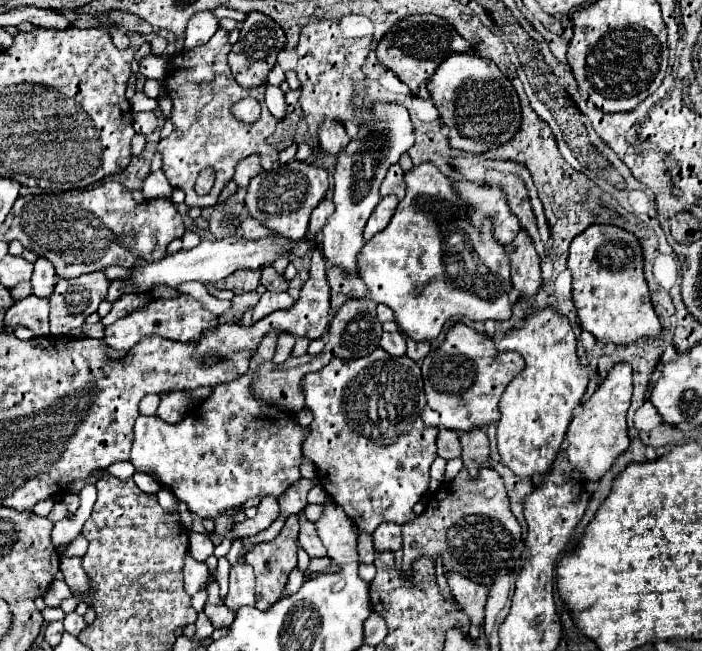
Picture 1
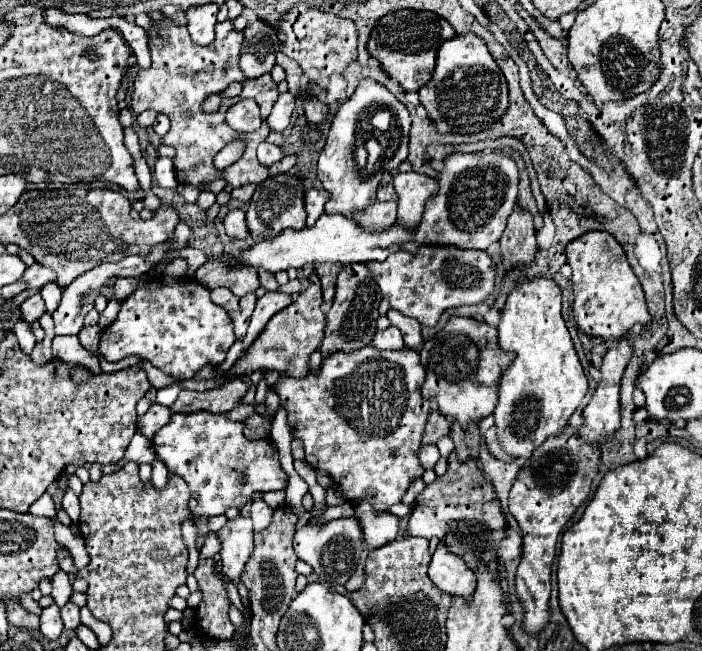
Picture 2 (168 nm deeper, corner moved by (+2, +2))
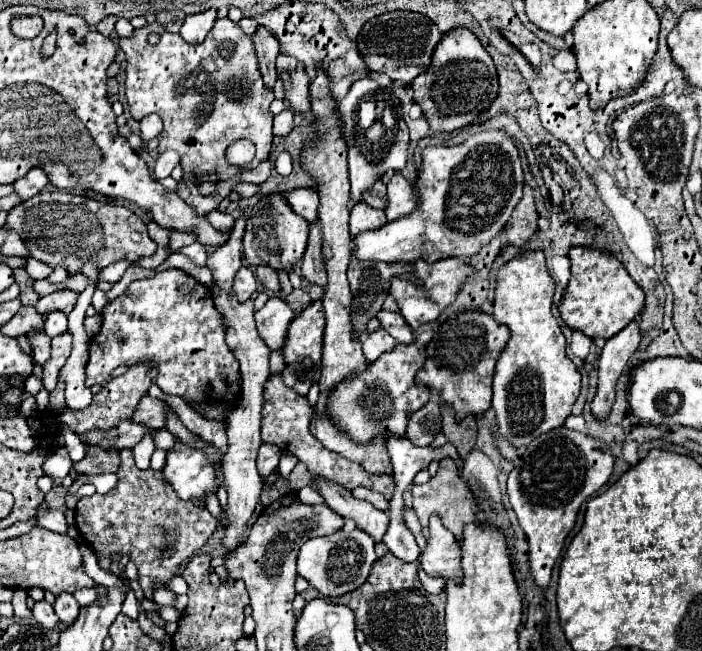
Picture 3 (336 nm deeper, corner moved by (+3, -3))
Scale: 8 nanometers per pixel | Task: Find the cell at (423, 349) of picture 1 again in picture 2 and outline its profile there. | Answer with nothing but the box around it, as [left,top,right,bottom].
[387,310,423,350]

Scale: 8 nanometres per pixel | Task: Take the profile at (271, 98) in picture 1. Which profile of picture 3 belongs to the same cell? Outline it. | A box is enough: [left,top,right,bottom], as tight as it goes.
[274,111,294,137]

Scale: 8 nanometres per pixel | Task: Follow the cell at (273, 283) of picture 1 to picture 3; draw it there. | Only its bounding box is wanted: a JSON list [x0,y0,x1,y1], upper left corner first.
[256,267,280,293]

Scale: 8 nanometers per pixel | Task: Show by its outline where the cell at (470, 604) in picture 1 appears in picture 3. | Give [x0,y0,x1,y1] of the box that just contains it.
[420,515,460,581]

